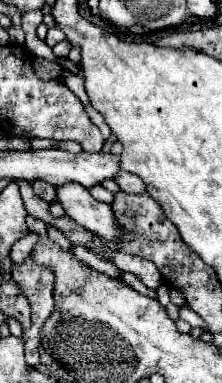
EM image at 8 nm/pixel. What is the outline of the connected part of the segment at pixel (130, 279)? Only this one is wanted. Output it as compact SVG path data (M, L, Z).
M127 272L123 273L123 276L121 278L127 285L130 285L139 293L157 299L156 291L146 287L136 275Z

